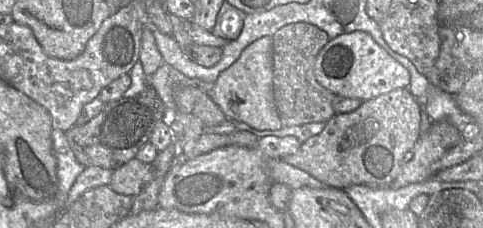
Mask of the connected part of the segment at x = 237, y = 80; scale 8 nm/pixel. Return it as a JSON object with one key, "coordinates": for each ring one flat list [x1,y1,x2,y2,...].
{"coordinates":[[265,36,251,43,235,63,220,73,211,86,210,96,227,120,243,122,259,131,283,127,274,103,272,56,272,37]]}

